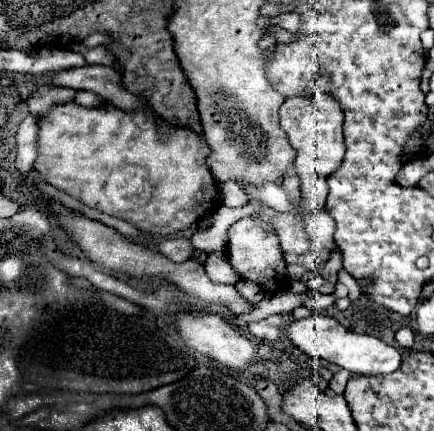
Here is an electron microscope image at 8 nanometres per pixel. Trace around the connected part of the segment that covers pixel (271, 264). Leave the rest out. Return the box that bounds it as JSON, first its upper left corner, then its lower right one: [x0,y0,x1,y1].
[227,218,285,290]

